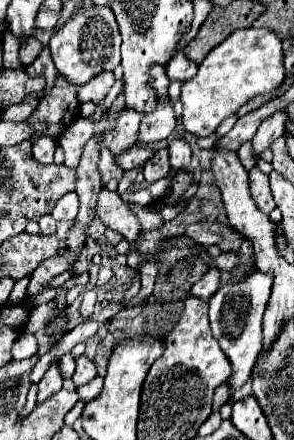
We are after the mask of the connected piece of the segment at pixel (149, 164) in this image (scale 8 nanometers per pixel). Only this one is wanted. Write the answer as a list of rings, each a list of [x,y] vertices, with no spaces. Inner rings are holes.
[[[158,149],[146,163],[144,163],[144,179],[148,183],[154,183],[162,179],[170,171],[170,159],[168,149]]]

